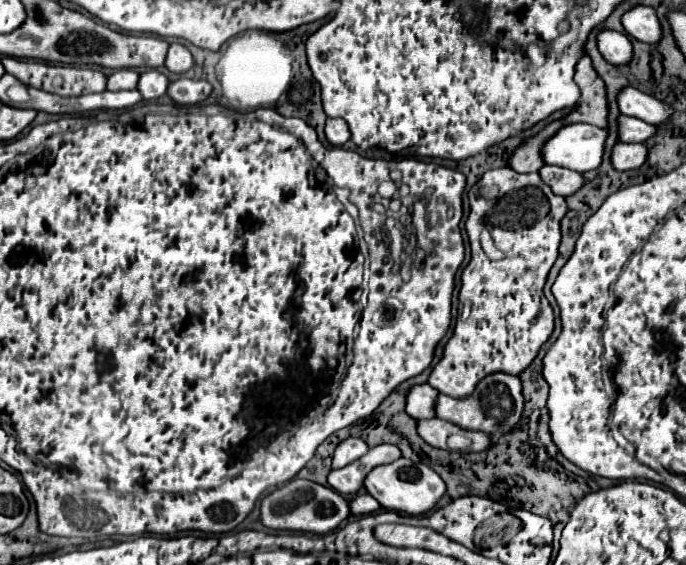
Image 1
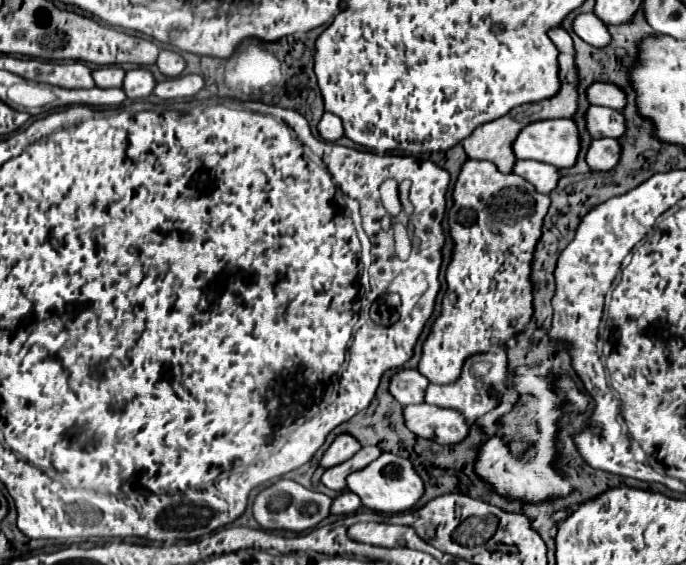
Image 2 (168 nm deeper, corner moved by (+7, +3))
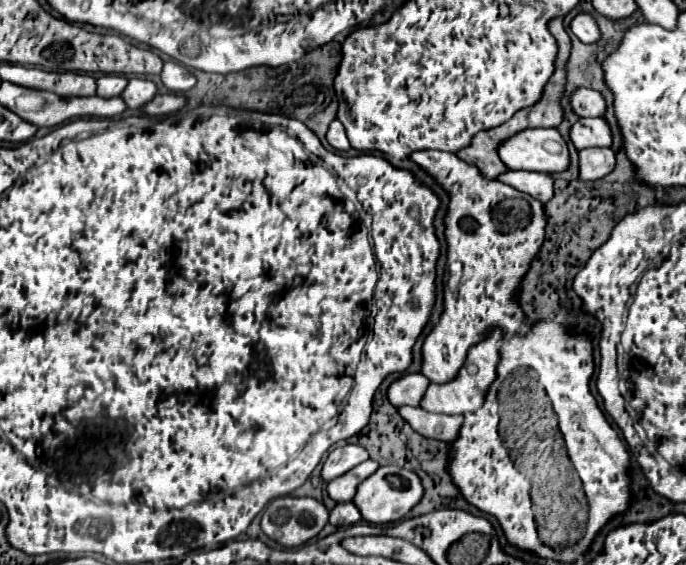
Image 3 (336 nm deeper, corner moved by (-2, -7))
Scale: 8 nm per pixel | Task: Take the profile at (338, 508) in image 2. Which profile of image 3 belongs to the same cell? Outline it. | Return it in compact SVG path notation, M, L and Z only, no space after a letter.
M345 502L345 504L337 504L331 510L329 522L333 526L337 526L337 528L345 528L345 526L361 522L361 514L359 514L359 510L357 510L357 506L353 502Z

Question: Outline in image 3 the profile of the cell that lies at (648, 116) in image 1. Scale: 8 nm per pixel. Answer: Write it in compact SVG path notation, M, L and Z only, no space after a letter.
M579 88L571 94L569 98L571 110L581 116L581 118L591 118L591 116L603 116L605 112L605 100L597 90L591 88Z

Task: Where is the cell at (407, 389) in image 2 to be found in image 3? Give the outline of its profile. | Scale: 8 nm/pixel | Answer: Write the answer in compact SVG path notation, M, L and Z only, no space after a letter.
M403 374L387 388L387 398L393 406L419 406L429 380L423 374Z

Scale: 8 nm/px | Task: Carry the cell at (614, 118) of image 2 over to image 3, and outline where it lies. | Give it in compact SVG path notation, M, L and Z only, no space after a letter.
M579 118L569 136L577 150L589 146L611 146L611 130L603 118Z

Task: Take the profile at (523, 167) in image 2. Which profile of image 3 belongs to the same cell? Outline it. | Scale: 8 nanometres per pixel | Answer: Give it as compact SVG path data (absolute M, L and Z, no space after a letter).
M507 170L505 174L499 176L499 182L509 184L519 192L537 198L541 204L545 204L547 198L553 198L553 180L549 174L543 174L543 172Z

